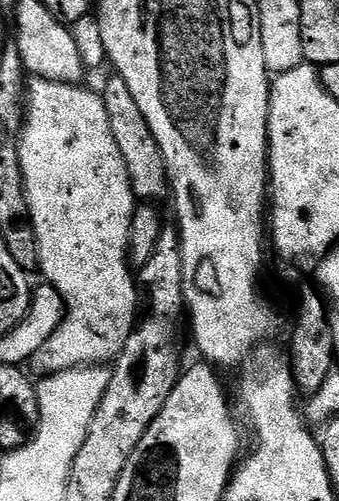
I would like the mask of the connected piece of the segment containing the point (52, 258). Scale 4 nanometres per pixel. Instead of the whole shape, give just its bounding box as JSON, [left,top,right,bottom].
[18,78,141,378]

